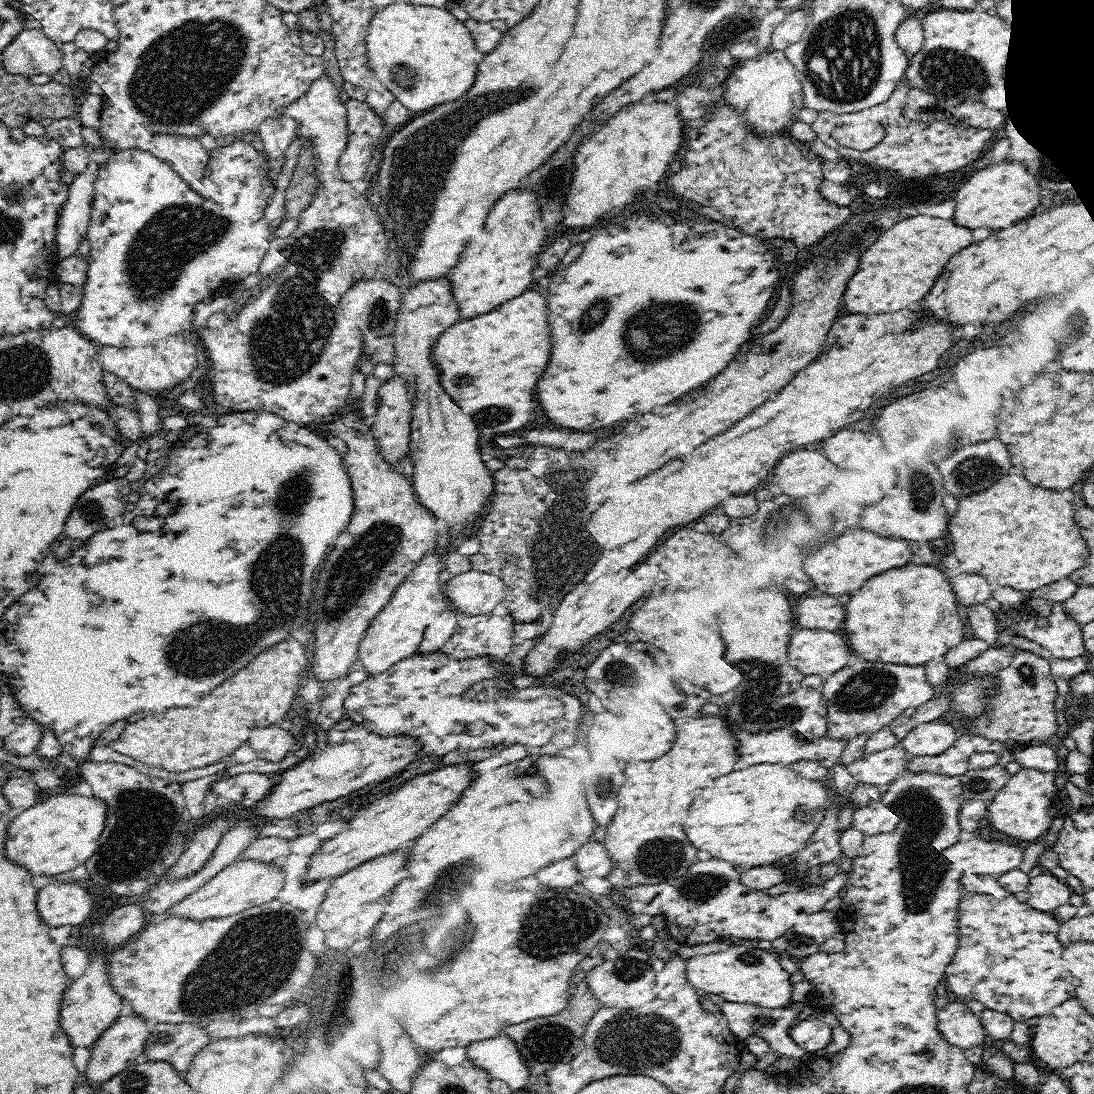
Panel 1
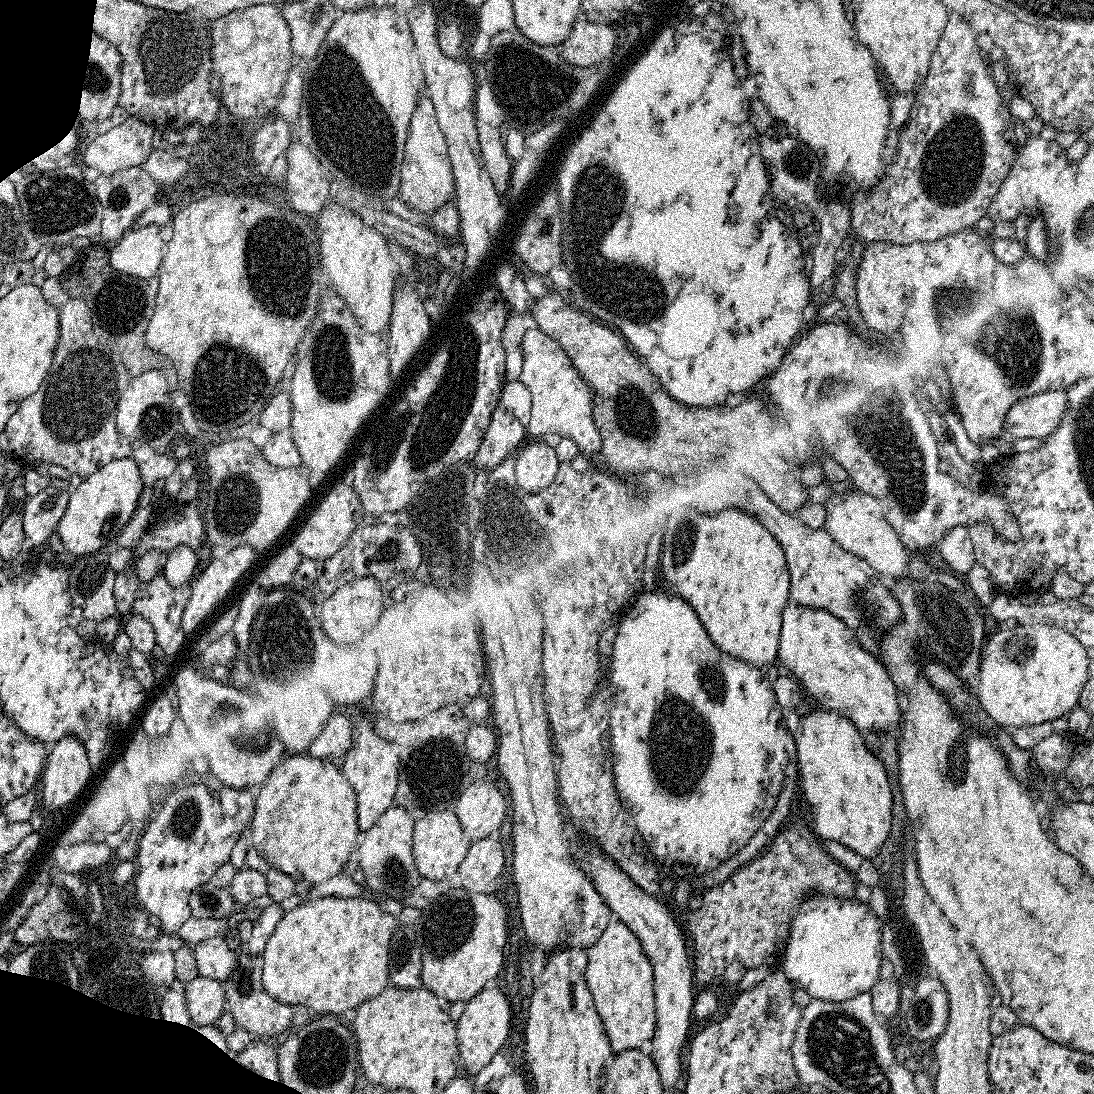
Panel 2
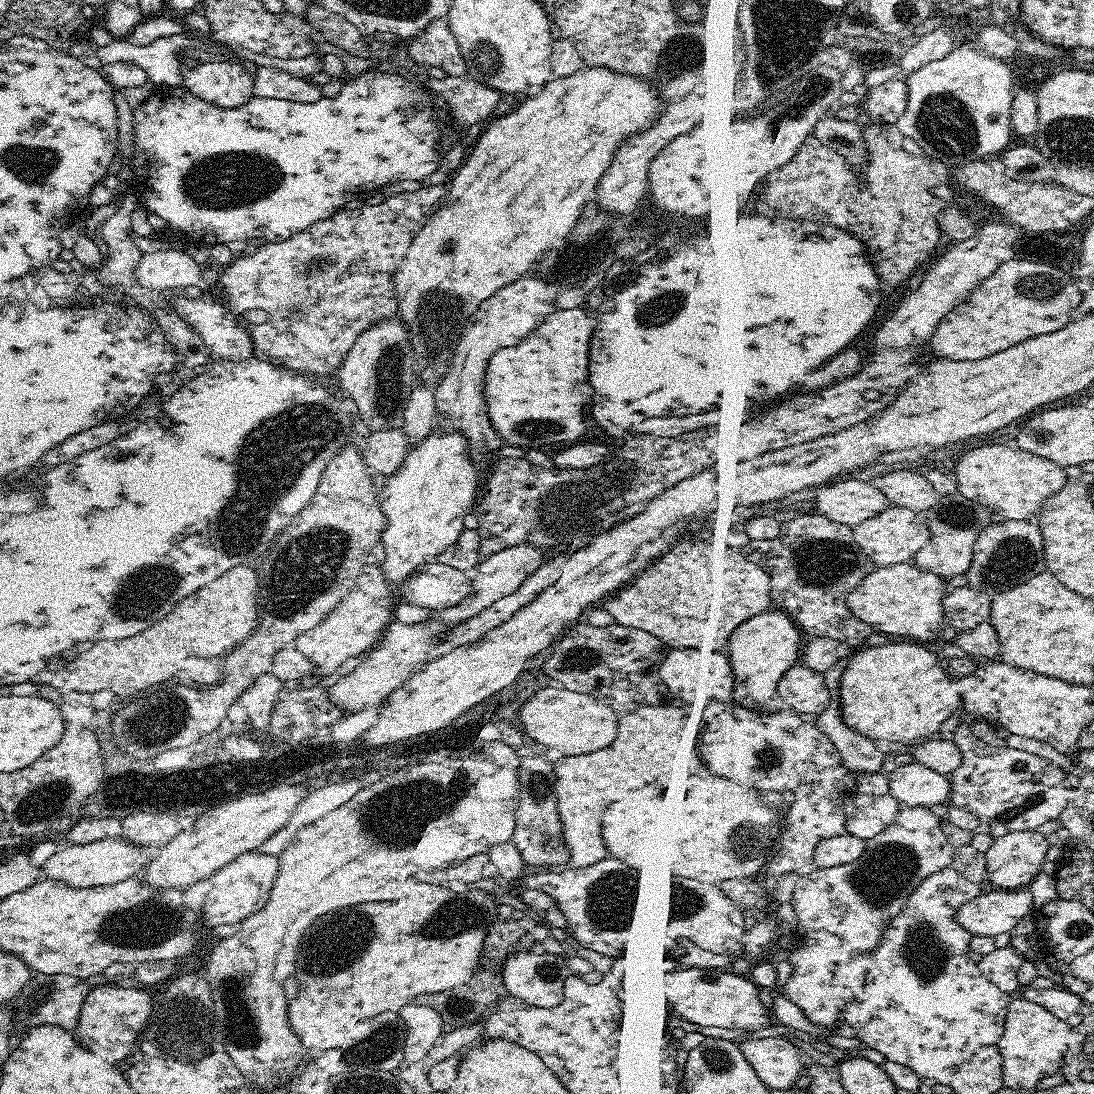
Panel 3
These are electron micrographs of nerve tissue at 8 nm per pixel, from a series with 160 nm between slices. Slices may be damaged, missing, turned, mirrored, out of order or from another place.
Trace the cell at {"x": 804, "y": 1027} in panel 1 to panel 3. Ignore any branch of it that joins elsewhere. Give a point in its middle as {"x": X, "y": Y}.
{"x": 776, "y": 1062}

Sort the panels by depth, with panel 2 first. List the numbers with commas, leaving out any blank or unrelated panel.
2, 1, 3

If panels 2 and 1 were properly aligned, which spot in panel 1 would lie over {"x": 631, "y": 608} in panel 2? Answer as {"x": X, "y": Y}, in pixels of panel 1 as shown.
{"x": 554, "y": 436}

